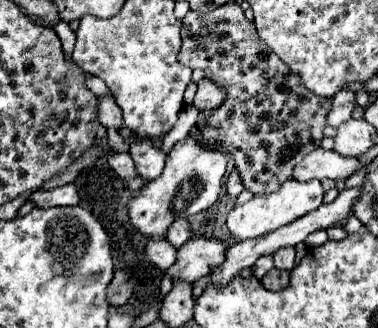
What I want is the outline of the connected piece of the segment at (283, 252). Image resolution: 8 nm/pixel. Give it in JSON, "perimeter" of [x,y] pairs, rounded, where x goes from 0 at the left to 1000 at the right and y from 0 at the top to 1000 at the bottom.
{"perimeter":[[[741,756],[735,768],[725,768],[725,811],[741,823],[772,823],[778,817],[778,756]]]}

